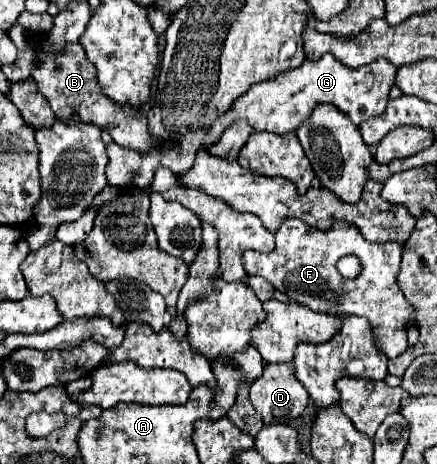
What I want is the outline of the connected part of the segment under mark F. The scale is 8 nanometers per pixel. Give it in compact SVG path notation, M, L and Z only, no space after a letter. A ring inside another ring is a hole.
M284 219L274 237L274 251L246 251L242 255L248 275L260 275L268 279L276 289L286 293L290 301L306 305L312 311L332 315L358 315L368 319L374 343L378 351L382 351L388 359L396 359L402 351L408 349L404 321L412 319L412 309L396 283L402 255L400 243L370 243L368 239L362 239L358 227L350 227L350 223L334 223L330 231L318 231L316 227L310 227L300 219ZM344 255L360 257L364 269L356 279L344 279L336 271L336 261Z

